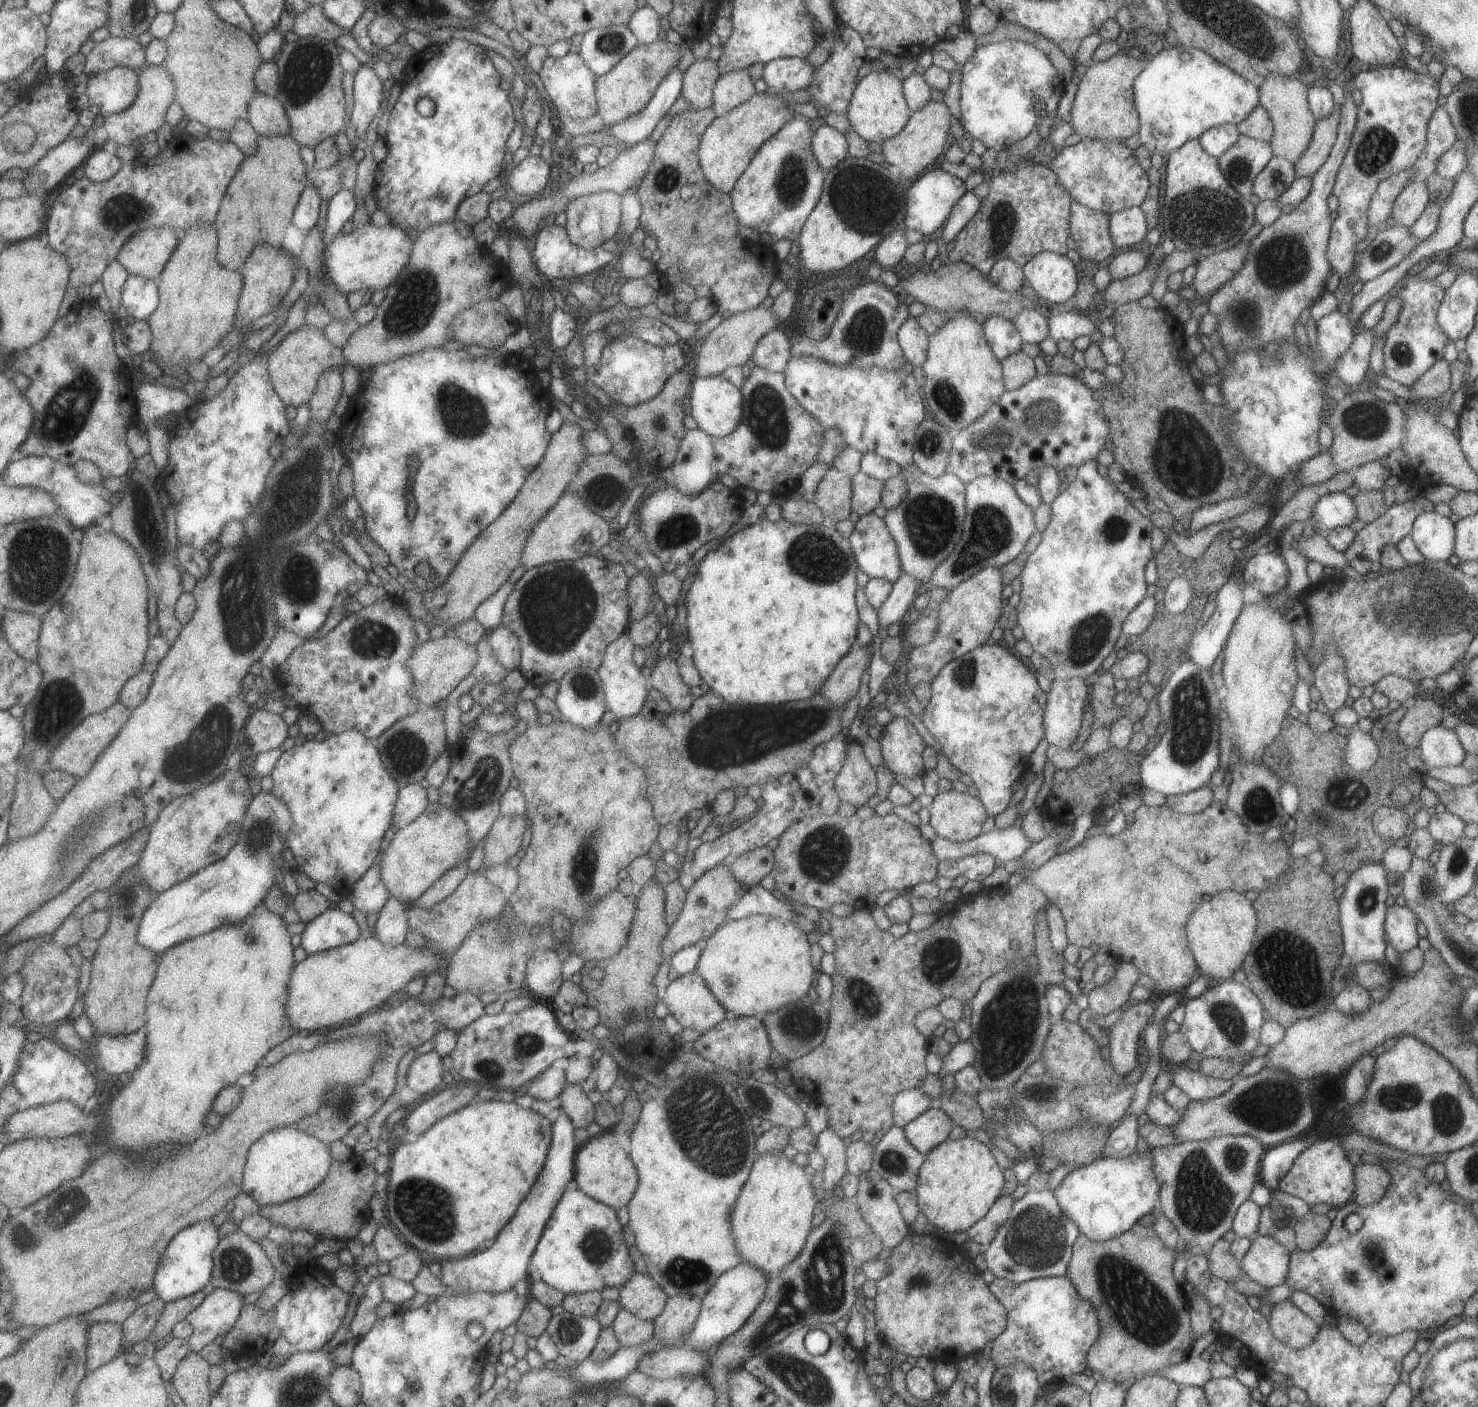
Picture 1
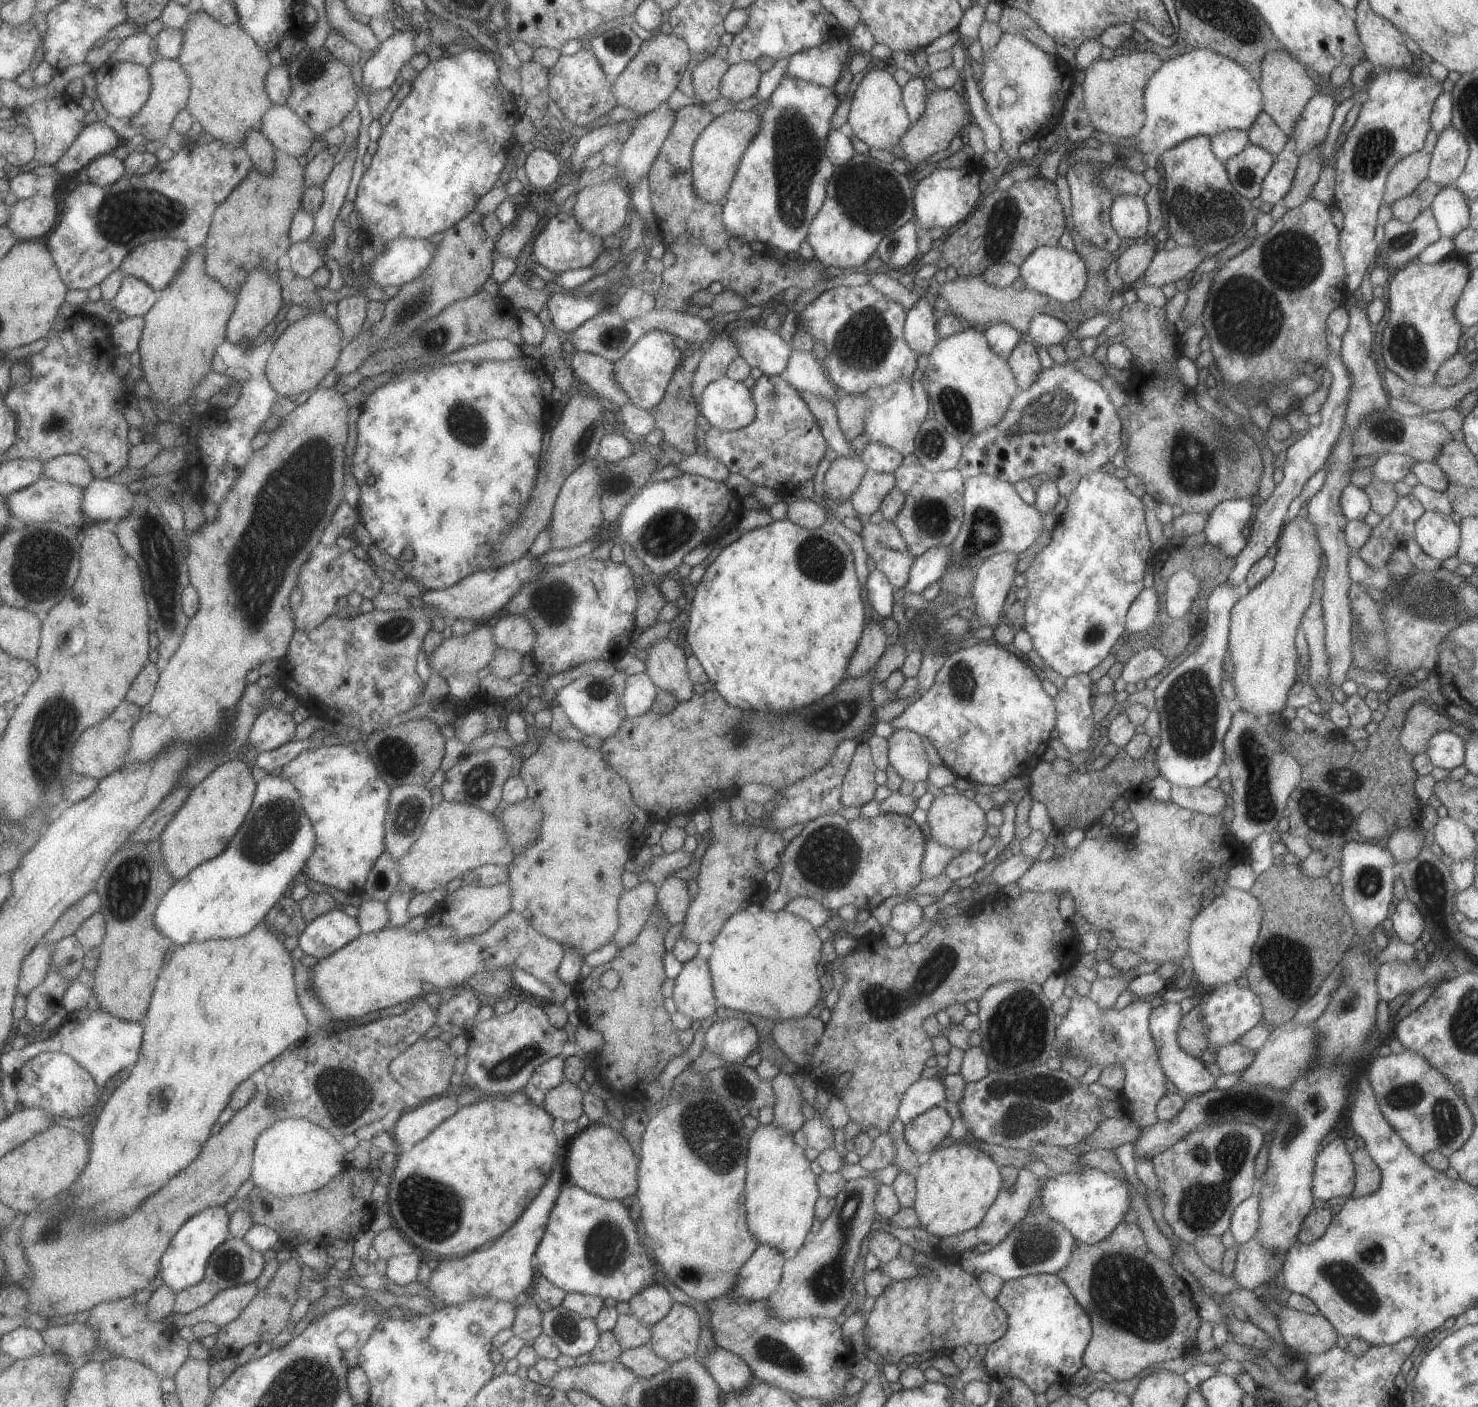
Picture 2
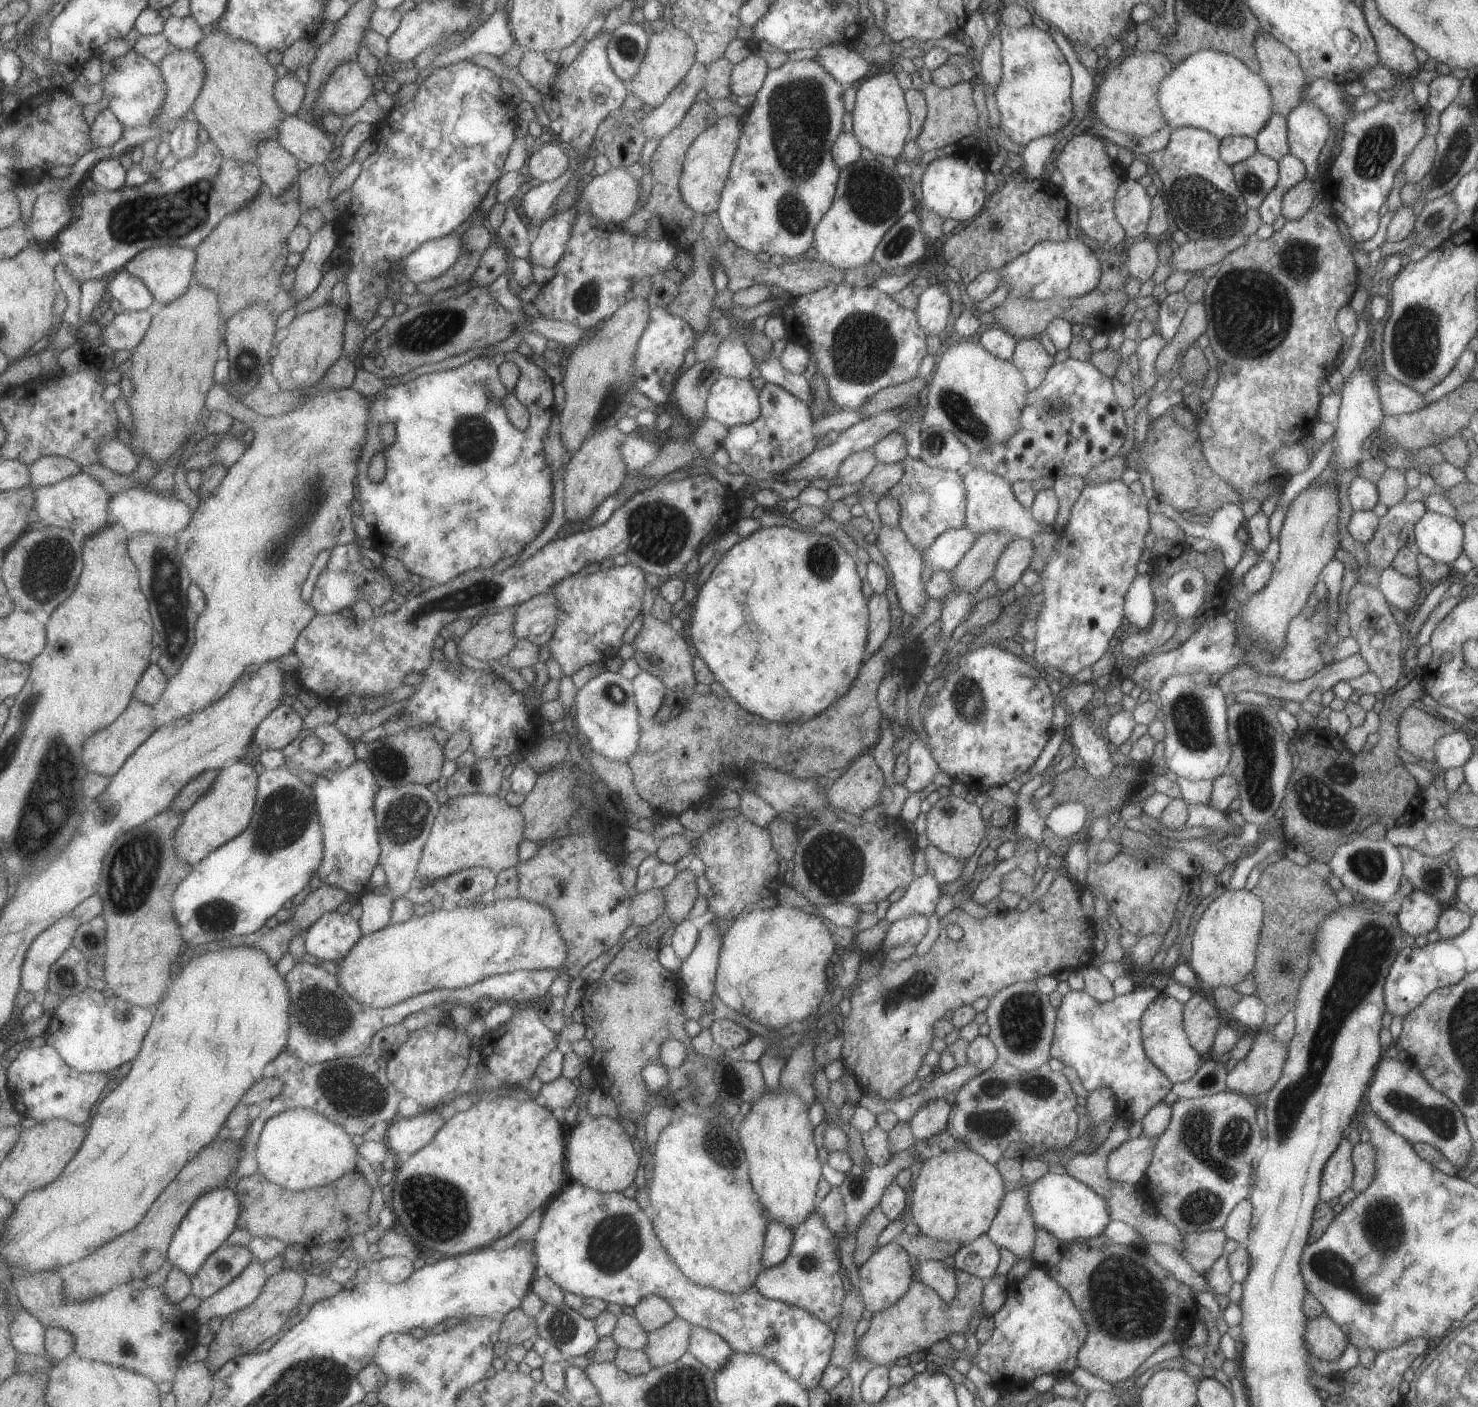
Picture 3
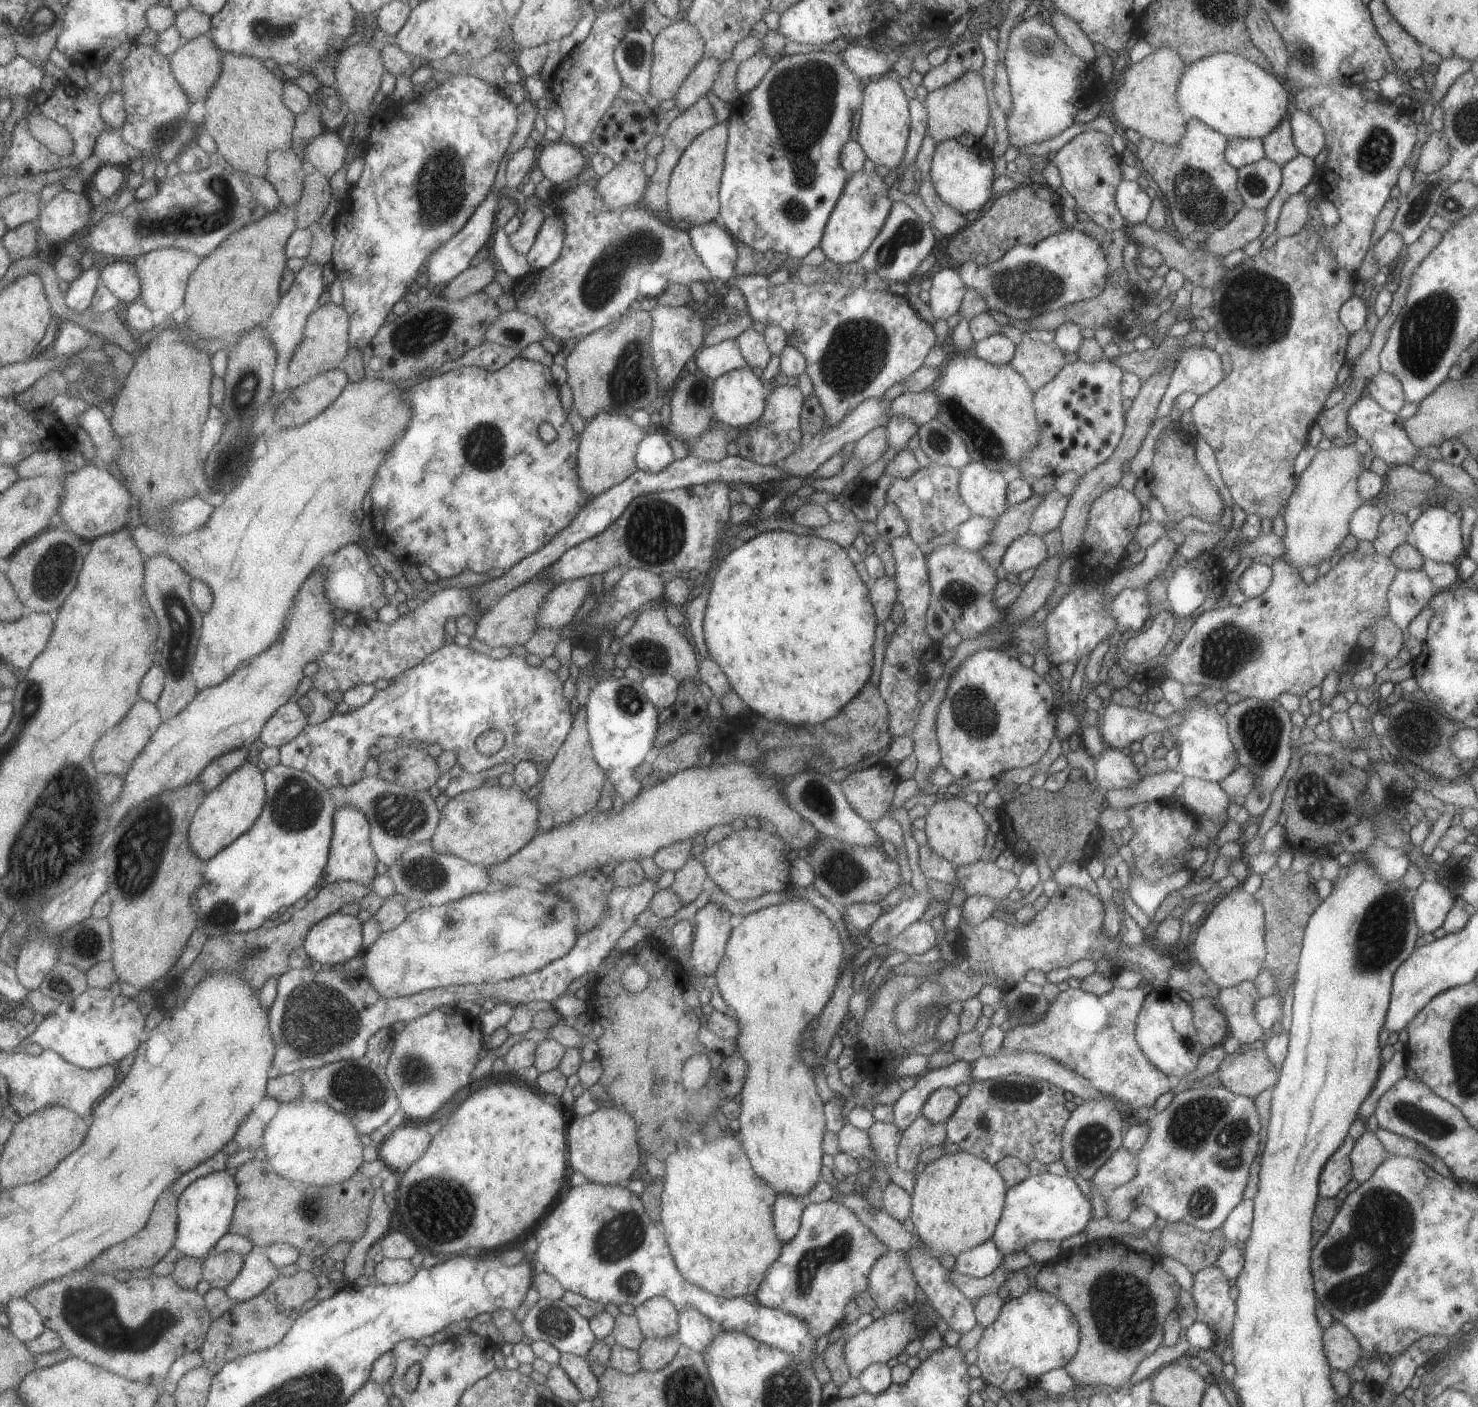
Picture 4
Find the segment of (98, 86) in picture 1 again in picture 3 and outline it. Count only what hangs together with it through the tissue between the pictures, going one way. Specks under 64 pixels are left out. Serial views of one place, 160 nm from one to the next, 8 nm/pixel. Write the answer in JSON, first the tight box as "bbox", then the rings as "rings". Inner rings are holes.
{"bbox":[103,47,168,129],"rings":[[[135,47],[125,56],[116,58],[111,64],[113,68],[103,80],[104,94],[108,95],[105,97],[109,99],[109,108],[127,129],[146,125],[153,128],[158,116],[163,112],[168,97],[166,78],[160,66]]]}

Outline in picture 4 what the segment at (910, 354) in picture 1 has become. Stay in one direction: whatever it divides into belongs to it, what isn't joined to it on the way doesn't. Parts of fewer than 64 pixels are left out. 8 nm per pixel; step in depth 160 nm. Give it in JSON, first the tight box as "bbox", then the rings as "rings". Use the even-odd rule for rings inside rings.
{"bbox":[927,268,967,319],"rings":[[[943,268],[934,274],[930,282],[927,304],[933,316],[946,319],[957,313],[967,289],[961,280],[959,268]]]}

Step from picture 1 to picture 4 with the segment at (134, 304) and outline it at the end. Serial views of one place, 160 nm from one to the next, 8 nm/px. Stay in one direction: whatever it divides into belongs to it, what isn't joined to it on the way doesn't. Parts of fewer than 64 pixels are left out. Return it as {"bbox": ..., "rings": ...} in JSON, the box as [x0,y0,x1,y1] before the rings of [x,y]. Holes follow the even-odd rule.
{"bbox":[101,259,143,302],"rings":[[[118,259],[102,270],[101,282],[123,302],[141,300],[143,290],[135,260]]]}

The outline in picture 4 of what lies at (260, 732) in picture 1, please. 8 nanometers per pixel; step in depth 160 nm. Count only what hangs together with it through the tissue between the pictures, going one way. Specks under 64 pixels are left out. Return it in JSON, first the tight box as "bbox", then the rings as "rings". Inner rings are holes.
{"bbox":[258,701,306,747],"rings":[[[287,701],[270,716],[263,725],[261,736],[258,739],[266,747],[285,745],[305,728],[306,717],[297,706],[297,703]]]}

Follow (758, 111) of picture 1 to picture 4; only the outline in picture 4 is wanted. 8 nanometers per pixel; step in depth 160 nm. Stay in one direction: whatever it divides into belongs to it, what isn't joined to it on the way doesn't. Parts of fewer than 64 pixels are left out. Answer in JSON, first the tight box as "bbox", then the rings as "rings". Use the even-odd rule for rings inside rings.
{"bbox":[664,122,727,230],"rings":[[[726,122],[716,123],[704,130],[691,141],[689,146],[686,146],[673,167],[666,190],[667,206],[664,213],[670,217],[669,221],[678,229],[688,230],[692,226],[718,221],[720,209],[718,190],[724,165],[727,135]]]}

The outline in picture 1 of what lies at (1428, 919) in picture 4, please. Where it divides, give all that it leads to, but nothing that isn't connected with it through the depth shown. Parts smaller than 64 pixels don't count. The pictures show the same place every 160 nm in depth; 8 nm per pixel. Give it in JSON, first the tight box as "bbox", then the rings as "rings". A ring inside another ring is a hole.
{"bbox":[1384,904,1417,953],"rings":[[[1396,904],[1388,906],[1384,918],[1385,941],[1390,942],[1397,953],[1417,947],[1417,921],[1409,907]]]}

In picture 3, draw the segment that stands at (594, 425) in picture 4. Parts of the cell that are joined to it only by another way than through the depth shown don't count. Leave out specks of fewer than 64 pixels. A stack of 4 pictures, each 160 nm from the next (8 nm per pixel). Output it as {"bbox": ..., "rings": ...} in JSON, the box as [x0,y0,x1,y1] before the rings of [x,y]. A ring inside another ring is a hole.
{"bbox":[562,426,628,533],"rings":[[[616,426],[595,431],[583,439],[580,447],[566,463],[563,472],[565,489],[562,504],[565,523],[569,523],[571,528],[568,532],[575,533],[583,529],[584,520],[594,511],[594,508],[624,482],[628,470],[622,459],[620,445],[626,438],[627,434],[617,430]]]}

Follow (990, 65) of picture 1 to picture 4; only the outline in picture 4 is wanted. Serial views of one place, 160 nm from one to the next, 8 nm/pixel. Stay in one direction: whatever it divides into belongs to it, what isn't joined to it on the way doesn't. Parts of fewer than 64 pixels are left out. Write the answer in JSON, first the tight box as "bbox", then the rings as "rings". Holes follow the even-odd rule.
{"bbox":[1004,13,1098,148],"rings":[[[1039,13],[1022,20],[1010,30],[1005,49],[1004,68],[1012,96],[1012,107],[1006,118],[1010,146],[1020,148],[1061,134],[1073,124],[1074,116],[1083,106],[1081,100],[1089,90],[1086,82],[1098,79],[1094,66],[1058,40],[1054,28]],[[1023,38],[1043,38],[1051,46],[1051,58],[1025,52]]]}

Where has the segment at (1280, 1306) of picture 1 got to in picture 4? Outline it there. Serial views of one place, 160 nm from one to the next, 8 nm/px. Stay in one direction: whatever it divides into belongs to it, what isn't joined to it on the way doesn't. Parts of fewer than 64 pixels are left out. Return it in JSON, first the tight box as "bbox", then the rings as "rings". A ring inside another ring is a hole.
{"bbox":[1322,1320,1362,1371],"rings":[[[1335,1320],[1323,1330],[1322,1347],[1329,1366],[1342,1371],[1351,1368],[1362,1351],[1353,1334]]]}

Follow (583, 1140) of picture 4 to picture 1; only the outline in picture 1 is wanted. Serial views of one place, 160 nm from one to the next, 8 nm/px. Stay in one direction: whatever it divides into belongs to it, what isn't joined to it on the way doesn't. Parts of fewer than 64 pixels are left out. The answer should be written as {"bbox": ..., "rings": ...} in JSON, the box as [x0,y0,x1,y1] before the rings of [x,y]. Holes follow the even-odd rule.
{"bbox":[574,1130,638,1210],"rings":[[[609,1130],[588,1137],[577,1148],[574,1156],[574,1179],[576,1188],[581,1189],[581,1192],[617,1210],[625,1206],[633,1196],[638,1174],[627,1154],[625,1143],[612,1130]]]}

